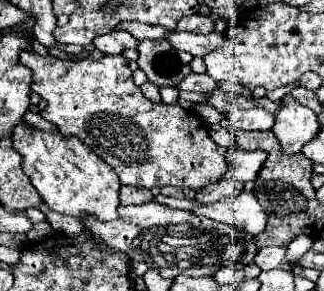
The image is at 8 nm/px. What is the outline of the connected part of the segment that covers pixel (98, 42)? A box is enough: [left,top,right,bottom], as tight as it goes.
[94,32,138,54]

